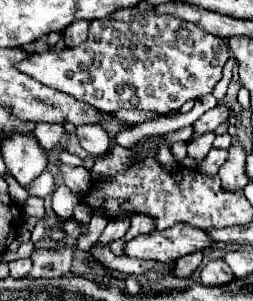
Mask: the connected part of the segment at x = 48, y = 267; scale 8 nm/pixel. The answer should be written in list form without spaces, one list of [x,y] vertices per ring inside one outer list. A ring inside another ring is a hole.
[[[61,247],[61,249],[35,249],[31,255],[35,263],[35,275],[37,277],[53,277],[63,275],[71,269],[73,263],[73,247]]]

